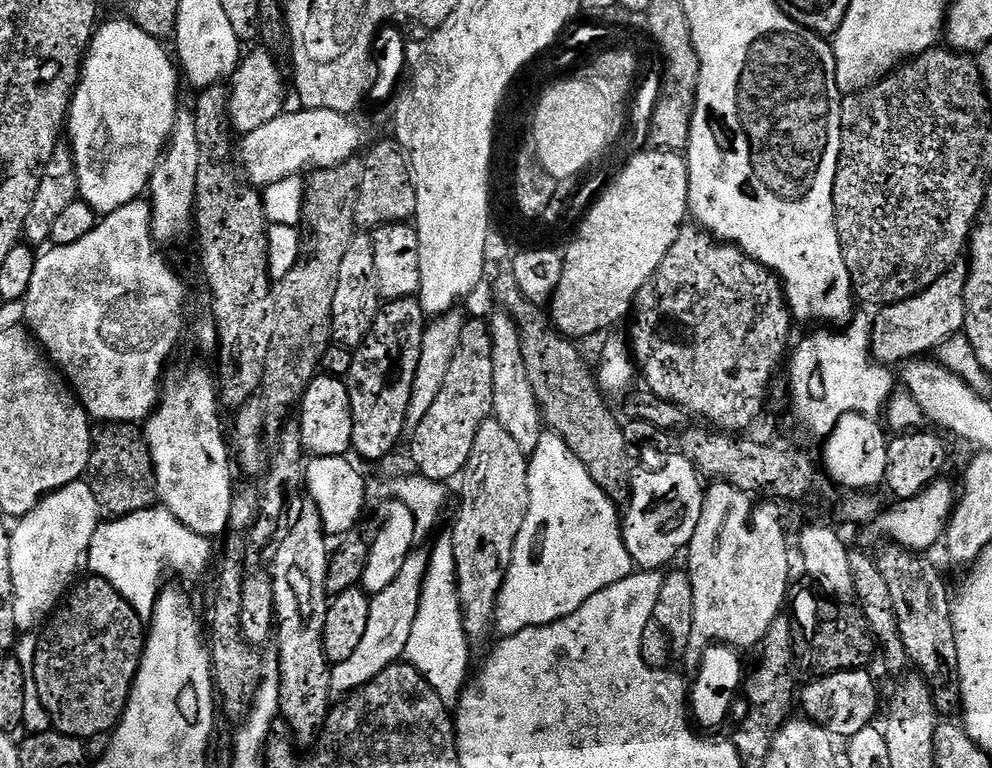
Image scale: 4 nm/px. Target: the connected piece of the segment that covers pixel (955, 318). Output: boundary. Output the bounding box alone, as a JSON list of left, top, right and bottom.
[870,281,964,366]

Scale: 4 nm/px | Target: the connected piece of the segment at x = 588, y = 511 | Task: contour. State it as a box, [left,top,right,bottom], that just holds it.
[494,430,634,637]

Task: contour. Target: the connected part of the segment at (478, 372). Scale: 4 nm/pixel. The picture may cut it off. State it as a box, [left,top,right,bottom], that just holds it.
[412,319,492,482]

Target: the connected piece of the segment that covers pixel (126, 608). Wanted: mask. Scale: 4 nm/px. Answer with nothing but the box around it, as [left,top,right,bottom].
[34,579,146,738]

